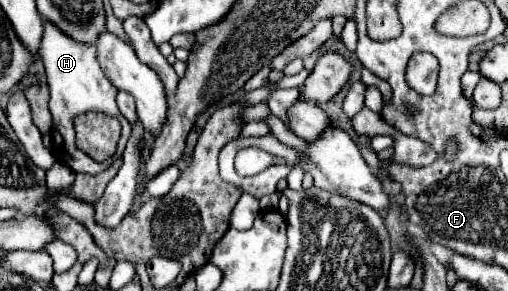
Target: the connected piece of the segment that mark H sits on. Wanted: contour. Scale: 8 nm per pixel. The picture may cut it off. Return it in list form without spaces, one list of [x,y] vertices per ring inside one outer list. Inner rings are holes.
[[[44,22],[44,36],[38,48],[38,56],[46,68],[48,86],[50,86],[50,112],[54,116],[54,128],[52,128],[52,154],[56,160],[66,164],[74,172],[86,172],[86,174],[100,174],[104,172],[116,158],[122,158],[126,140],[130,136],[130,122],[120,114],[116,106],[116,88],[106,80],[102,74],[98,60],[96,60],[96,46],[82,46],[82,42],[74,42],[74,38],[66,38],[58,26],[50,26],[50,22]],[[82,78],[90,78],[88,82],[82,82]],[[90,110],[106,112],[120,120],[122,124],[122,136],[118,142],[116,154],[106,162],[92,160],[86,152],[78,150],[75,144],[75,130],[73,120],[75,117]]]

